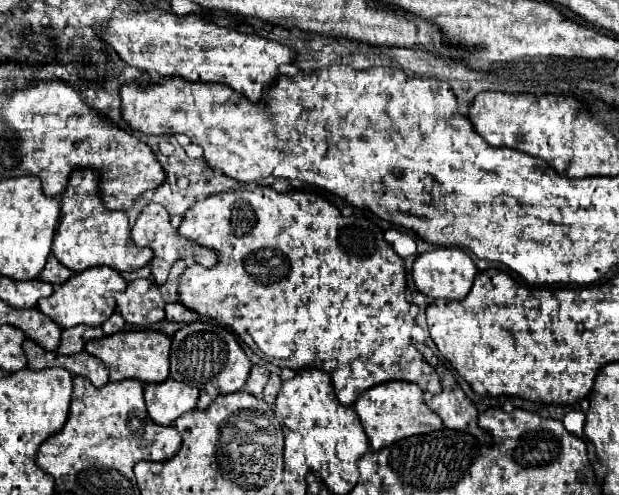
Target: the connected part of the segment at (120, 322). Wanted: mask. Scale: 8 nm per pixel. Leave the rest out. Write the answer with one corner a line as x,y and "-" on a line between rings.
114,312
114,314
102,324
102,330
104,330
104,334
116,334
116,332
124,330
124,326
126,326
126,322
124,322
122,314
120,314
120,312

